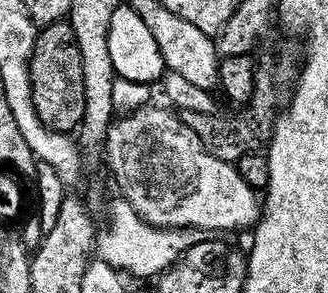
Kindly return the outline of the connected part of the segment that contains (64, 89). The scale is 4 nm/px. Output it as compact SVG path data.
M70 20L54 21L36 32L29 63L29 87L33 91L33 111L37 111L37 119L41 119L45 127L66 134L78 130L85 115L85 83L81 71L81 51L77 51Z

